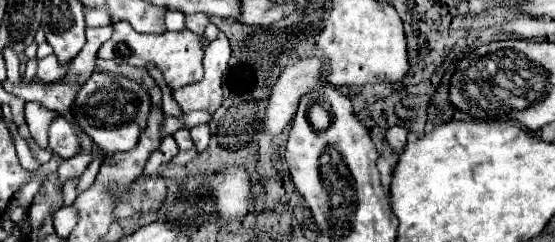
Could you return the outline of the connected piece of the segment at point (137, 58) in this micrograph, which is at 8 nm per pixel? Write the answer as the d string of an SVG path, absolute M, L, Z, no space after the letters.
M116 22L114 34L98 50L98 58L122 60L122 62L128 62L130 66L136 66L136 68L144 68L148 62L154 62L162 70L166 82L174 82L174 90L180 86L194 84L198 80L202 80L202 44L200 44L198 36L194 32L190 32L188 28L178 30L178 32L140 34L130 24Z

